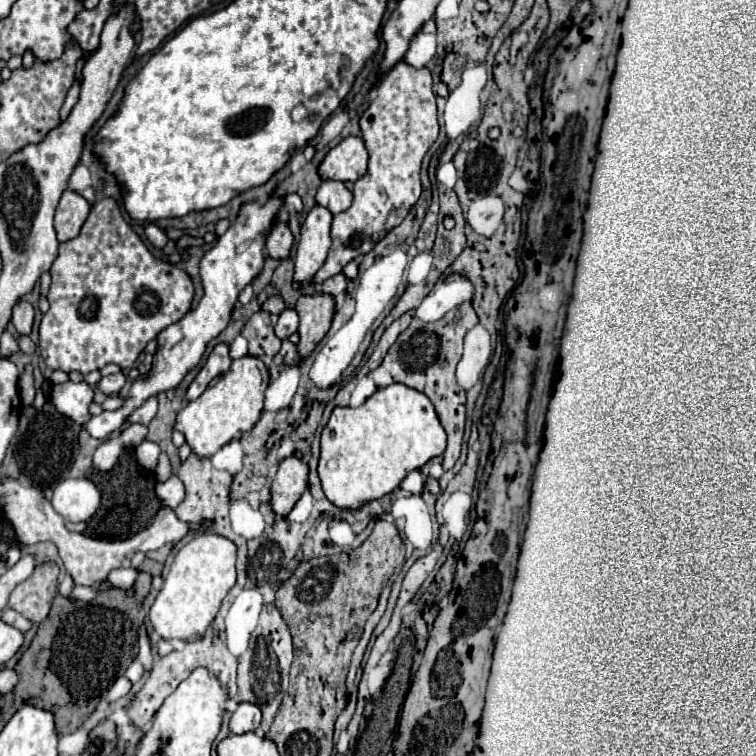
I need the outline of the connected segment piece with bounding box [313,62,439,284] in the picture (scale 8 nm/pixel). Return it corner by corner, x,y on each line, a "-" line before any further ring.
399,62
387,78
379,82
369,108
363,112
361,136
369,152
369,168
367,174
355,182
351,208
333,216
333,246
327,262
313,278
317,284
339,274
347,262
369,254
381,236
399,226
419,200
421,160
439,136
431,72
427,68
417,70
405,62

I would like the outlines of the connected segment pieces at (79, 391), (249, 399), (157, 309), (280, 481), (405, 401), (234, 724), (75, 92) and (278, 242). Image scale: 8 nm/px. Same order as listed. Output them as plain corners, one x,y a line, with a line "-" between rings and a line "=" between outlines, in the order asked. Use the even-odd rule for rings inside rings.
63,382
51,386
51,402
55,408
77,424
87,424
91,414
89,406
93,402
93,388
87,382
=
243,356
239,360
233,360
227,372
215,376
197,400
189,402
177,414
175,430
185,436
187,444
199,458
211,458
219,448
223,448
231,440
239,440
243,432
255,426
263,412
263,398
267,386
269,370
259,358
=
107,196
97,198
85,224
81,226
81,232
73,240
59,244
59,256
49,272
53,278
47,296
51,308
41,320
39,348
49,368
65,372
77,370
81,374
89,374
111,362
121,368
131,368
149,340
157,338
163,328
189,312
195,294
191,278
181,268
155,258
125,222
119,204
=
289,456
279,464
271,482
271,508
275,514
287,516
293,510
307,488
307,474
307,464
297,456
=
405,384
377,390
359,408
335,408
321,432
319,478
331,504
343,510
361,506
393,492
413,470
445,452
445,430
423,392
=
241,702
237,710
231,716
229,728
233,734
245,734
251,730
257,730
261,724
261,710
257,704
251,702
=
75,80
73,82
73,86
71,86
71,90
67,92
65,101
60,109
60,122
67,118
67,114
69,114
69,110
75,106
75,102
79,99
79,82
=
275,222
267,234
265,248
271,258
287,258
293,246
293,234
285,222

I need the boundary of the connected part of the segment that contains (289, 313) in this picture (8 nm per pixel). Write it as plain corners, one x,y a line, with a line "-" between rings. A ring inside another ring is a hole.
285,308
285,310
279,314
279,322
277,322
277,326
275,326
277,338
287,340
291,334
295,334
295,332
297,332
297,322
299,322
297,312
295,312
293,308

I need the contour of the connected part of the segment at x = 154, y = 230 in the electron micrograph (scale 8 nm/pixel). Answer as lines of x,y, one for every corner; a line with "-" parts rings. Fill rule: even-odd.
147,224
147,226
145,226
145,234
147,234
149,242
151,242
155,248
163,248
163,246
167,244
165,232
163,232
159,226
155,226
155,224

